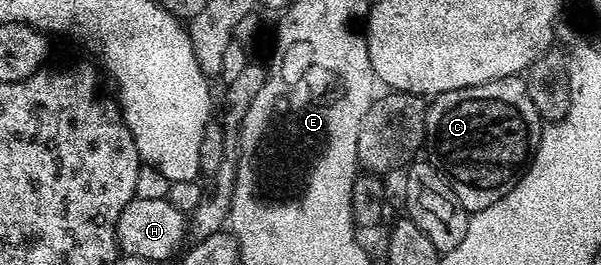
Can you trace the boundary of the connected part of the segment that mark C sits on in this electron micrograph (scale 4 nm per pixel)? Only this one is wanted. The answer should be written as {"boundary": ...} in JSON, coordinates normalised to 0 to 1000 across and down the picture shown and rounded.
{"boundary":[[[860,287],[817,302],[795,325],[745,340],[725,358],[712,389],[707,423],[710,566],[714,551],[715,574],[720,577],[719,608],[737,634],[740,668],[754,702],[757,740],[764,740],[770,785],[782,800],[810,785],[824,755],[850,725],[850,709],[857,709],[862,645],[840,638],[845,626],[872,630],[882,608],[902,487],[903,449],[895,438],[890,392],[884,392],[884,362],[872,306]]]}

